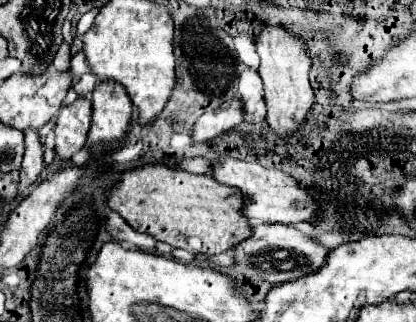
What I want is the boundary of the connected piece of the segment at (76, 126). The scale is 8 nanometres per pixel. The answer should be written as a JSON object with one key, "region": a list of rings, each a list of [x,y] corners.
{"region":[[[75,99],[65,105],[55,125],[55,153],[59,159],[69,161],[83,145],[91,123],[91,101]]]}

